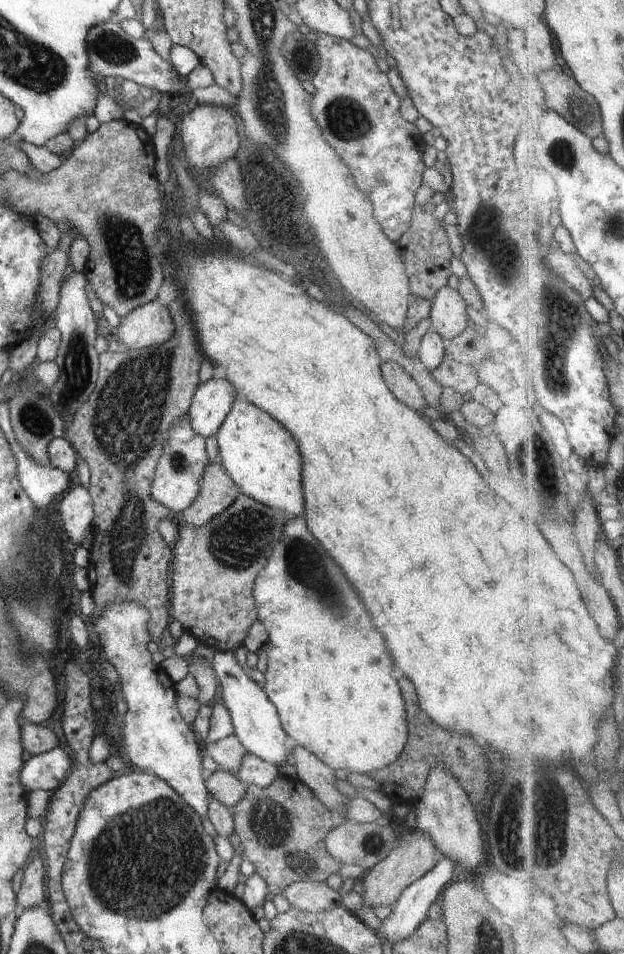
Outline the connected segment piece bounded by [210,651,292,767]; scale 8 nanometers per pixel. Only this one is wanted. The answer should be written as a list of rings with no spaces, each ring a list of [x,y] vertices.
[[[216,651],[212,655],[210,666],[222,686],[223,704],[231,716],[234,735],[245,746],[245,749],[262,760],[274,765],[288,764],[290,758],[290,740],[282,728],[276,707],[268,700],[266,693],[258,683],[248,677],[248,672],[238,665],[233,652]]]

